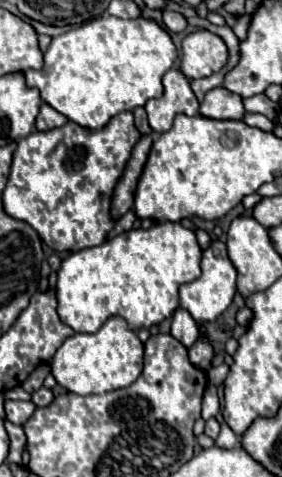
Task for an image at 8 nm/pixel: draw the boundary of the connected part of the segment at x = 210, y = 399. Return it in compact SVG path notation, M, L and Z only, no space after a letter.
M213 384L206 386L203 401L202 401L202 410L201 417L203 420L209 420L211 416L215 416L219 412L219 398L217 398L217 390Z

